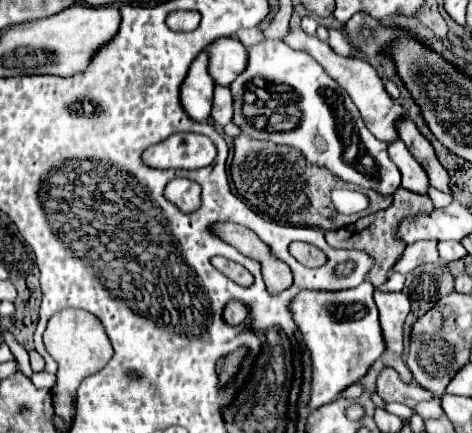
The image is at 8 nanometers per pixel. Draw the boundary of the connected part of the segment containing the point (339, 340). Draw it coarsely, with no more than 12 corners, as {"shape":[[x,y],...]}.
{"shape":[[373,284],[301,292],[315,410],[385,352]]}

